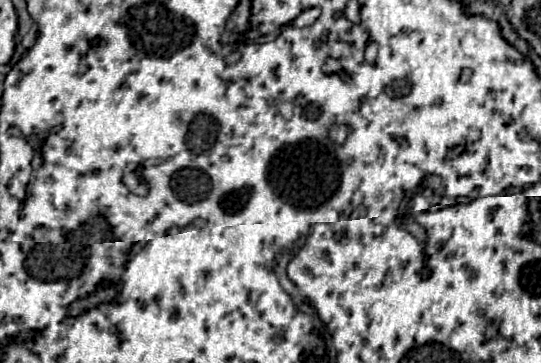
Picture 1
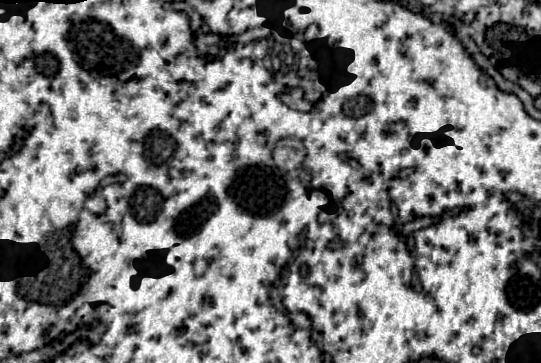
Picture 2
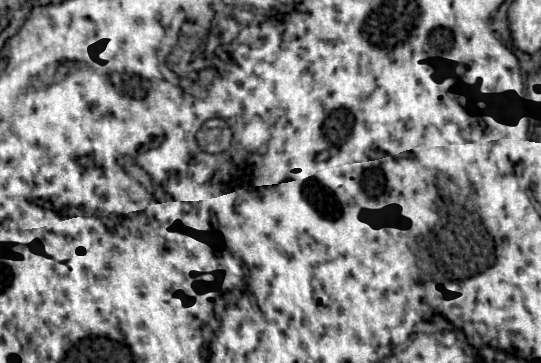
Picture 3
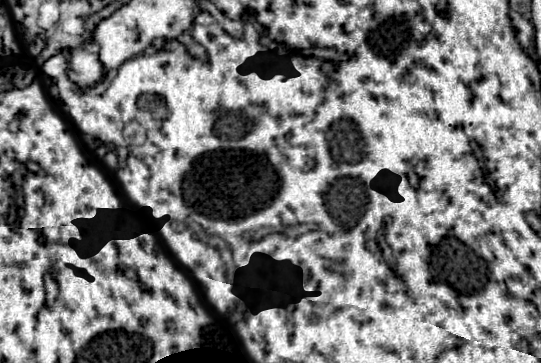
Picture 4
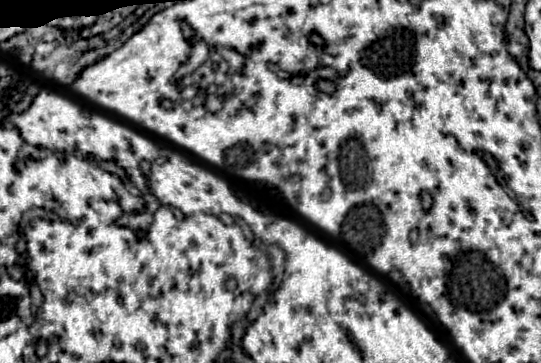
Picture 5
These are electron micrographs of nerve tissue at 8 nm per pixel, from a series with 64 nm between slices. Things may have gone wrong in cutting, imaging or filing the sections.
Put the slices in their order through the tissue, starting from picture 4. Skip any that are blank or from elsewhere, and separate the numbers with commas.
4, 5, 1, 2, 3

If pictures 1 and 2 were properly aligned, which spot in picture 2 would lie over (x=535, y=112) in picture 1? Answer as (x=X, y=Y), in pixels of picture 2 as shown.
(x=491, y=130)

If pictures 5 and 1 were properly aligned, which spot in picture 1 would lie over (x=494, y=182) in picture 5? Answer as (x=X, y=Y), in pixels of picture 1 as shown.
(x=48, y=163)

